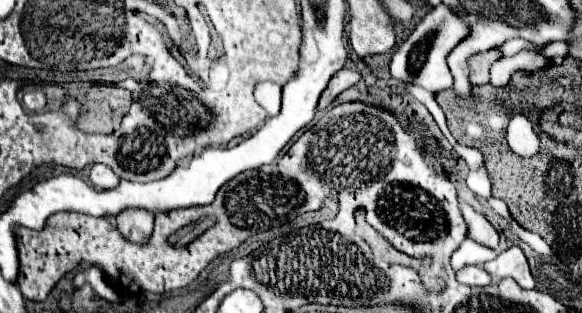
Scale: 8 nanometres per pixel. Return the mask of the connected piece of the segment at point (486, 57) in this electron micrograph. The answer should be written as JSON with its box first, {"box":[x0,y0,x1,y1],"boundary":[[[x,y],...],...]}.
{"box":[469,49,501,85],"boundary":[[[489,49],[477,55],[469,57],[469,81],[473,85],[485,85],[489,83],[489,67],[493,61],[501,59],[501,51],[499,49]]]}

